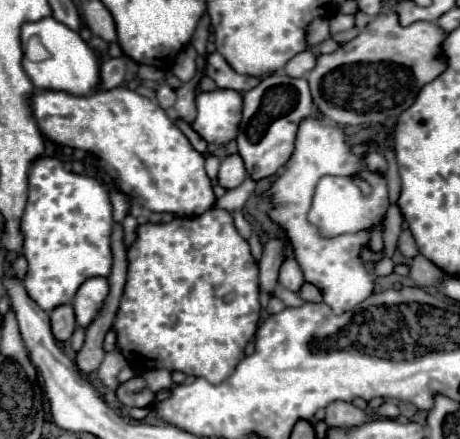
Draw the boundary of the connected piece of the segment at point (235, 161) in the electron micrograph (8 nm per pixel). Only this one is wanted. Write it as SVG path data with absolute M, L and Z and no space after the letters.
M229 155L219 167L217 181L223 189L235 189L245 181L245 177L247 177L247 171L245 171L245 165L243 165L241 157L239 155Z

